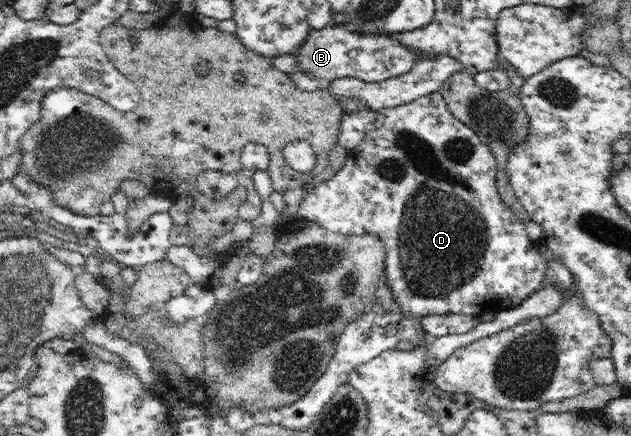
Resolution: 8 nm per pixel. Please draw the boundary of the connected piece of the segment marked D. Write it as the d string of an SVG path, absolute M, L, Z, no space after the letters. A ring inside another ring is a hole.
M439 91L417 97L413 102L378 110L374 121L375 127L364 135L364 141L350 152L346 165L336 175L330 176L320 185L308 191L297 210L299 220L315 221L324 229L344 234L375 235L382 243L385 254L384 271L388 286L392 289L396 306L411 317L428 315L462 314L479 318L484 313L498 314L500 311L516 309L530 295L534 294L544 283L547 261L539 254L536 243L525 230L525 222L506 207L496 187L497 163L491 149L472 131L472 128L460 122L448 110L448 104Z

